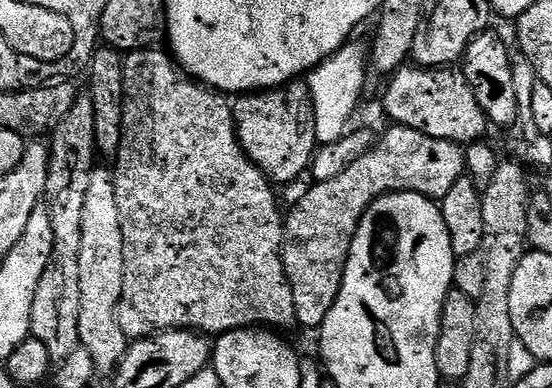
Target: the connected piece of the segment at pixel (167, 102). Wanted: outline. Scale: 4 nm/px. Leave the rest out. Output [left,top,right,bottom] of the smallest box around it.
[113,47,296,339]

